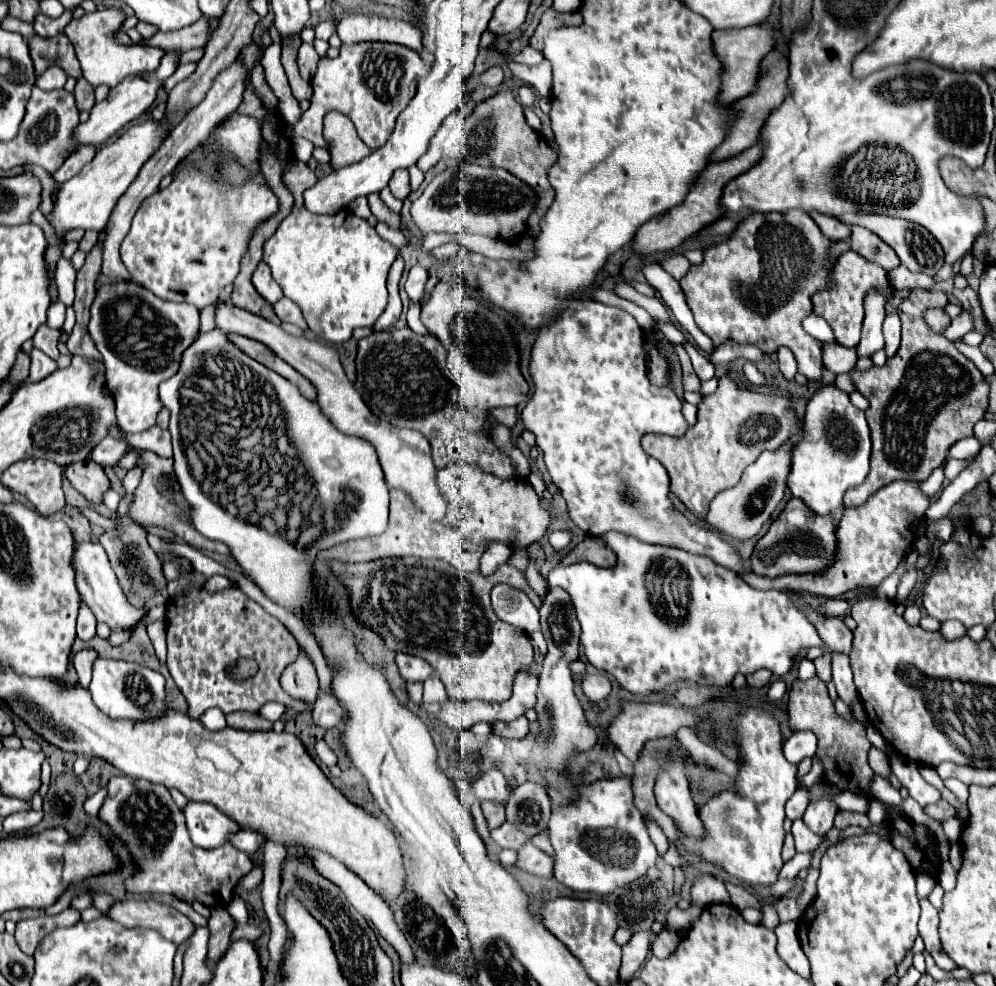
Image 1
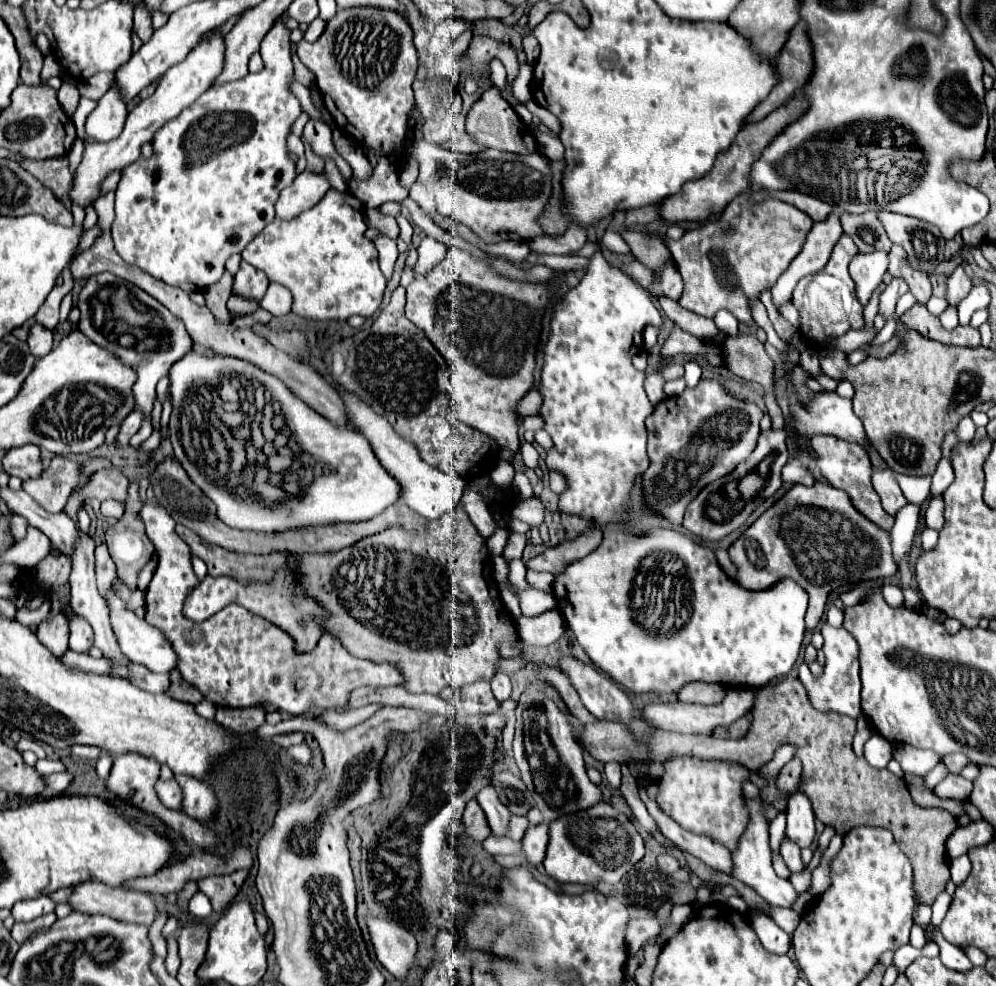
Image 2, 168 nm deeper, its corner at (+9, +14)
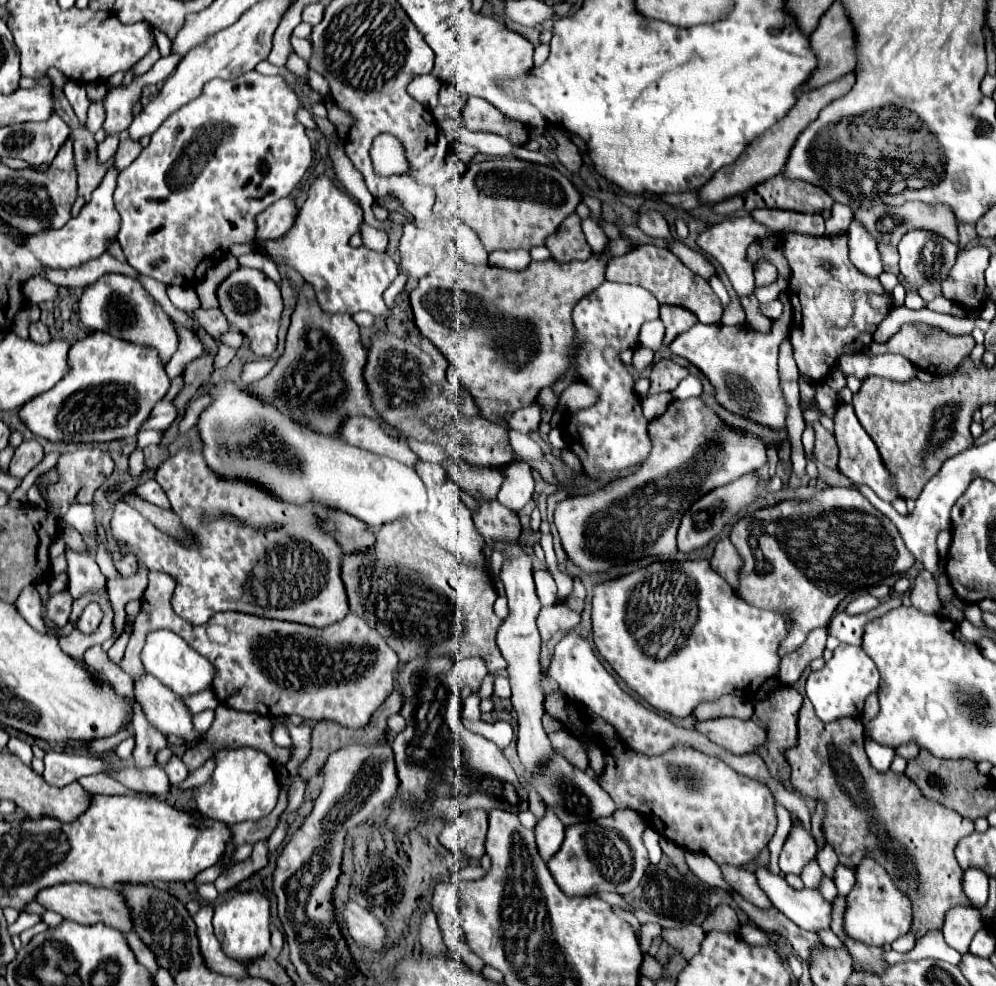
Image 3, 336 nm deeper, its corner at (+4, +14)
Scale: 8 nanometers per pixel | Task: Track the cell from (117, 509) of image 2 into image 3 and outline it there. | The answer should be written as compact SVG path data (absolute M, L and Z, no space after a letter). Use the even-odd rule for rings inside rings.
M190 448L178 450L164 464L160 464L156 476L158 484L170 500L172 512L182 520L190 544L182 544L180 540L160 532L138 512L130 510L130 506L122 500L114 504L110 528L114 540L124 544L130 554L146 564L146 568L164 572L176 580L176 590L170 602L180 618L198 626L208 622L216 612L232 610L324 628L348 614L348 596L340 578L344 552L340 550L332 534L324 528L322 518L316 514L314 502L302 506L288 504L270 494L264 486L258 486L256 482L246 482L240 478L220 478L216 472L208 470L204 456ZM224 516L234 516L236 520L242 520L242 524L228 522ZM204 518L210 518L210 522L204 524ZM268 524L276 524L276 528L266 530Z

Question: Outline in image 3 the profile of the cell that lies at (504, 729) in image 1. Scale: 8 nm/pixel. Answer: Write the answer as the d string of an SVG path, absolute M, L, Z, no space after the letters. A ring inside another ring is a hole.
M478 656L476 658L464 658L464 660L460 660L458 666L456 666L456 672L458 672L458 676L462 678L462 682L466 686L474 688L474 692L478 692L484 676L488 674L486 662L482 658L478 658Z

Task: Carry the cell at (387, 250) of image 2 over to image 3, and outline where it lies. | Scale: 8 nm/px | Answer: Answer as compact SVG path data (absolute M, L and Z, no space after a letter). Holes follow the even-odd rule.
M366 222L360 224L360 234L362 234L362 246L376 250L376 252L386 252L388 246L388 234L384 230L378 230Z

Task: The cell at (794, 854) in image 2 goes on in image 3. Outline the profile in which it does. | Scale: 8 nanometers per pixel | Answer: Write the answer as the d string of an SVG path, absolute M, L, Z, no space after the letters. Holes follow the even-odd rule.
M812 860L812 862L808 864L808 870L804 870L804 874L802 874L802 882L804 882L804 886L806 886L806 888L812 888L812 890L818 890L822 878L824 878L822 870L818 868L816 860Z

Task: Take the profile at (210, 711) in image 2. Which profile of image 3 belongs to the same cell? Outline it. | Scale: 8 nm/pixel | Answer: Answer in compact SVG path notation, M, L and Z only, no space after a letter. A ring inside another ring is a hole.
M204 710L204 712L200 712L200 714L194 716L194 724L196 724L196 728L200 732L208 732L210 726L212 726L212 722L214 722L214 710Z

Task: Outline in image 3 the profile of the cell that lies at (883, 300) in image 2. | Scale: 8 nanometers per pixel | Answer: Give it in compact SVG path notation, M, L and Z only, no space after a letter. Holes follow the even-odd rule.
M912 230L904 234L898 244L900 252L900 272L918 290L924 282L942 282L954 266L958 246L940 238L938 234L928 234L926 230Z

